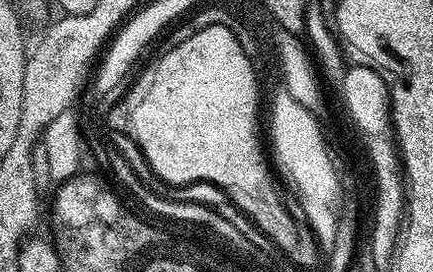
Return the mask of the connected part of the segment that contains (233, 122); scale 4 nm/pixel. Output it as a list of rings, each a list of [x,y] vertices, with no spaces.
[[[214,24],[208,26],[204,30],[192,31],[184,35],[177,41],[175,48],[170,48],[163,54],[159,60],[154,60],[142,73],[138,76],[138,81],[134,84],[134,89],[129,89],[130,96],[130,124],[134,124],[134,136],[138,136],[138,140],[142,140],[142,148],[146,148],[146,156],[150,156],[150,160],[154,160],[154,168],[158,168],[158,172],[162,172],[162,176],[170,176],[170,180],[194,180],[194,176],[208,177],[211,185],[217,188],[227,188],[230,196],[234,199],[233,207],[240,210],[244,214],[253,214],[255,222],[261,222],[263,228],[267,228],[272,234],[278,234],[282,240],[286,242],[302,241],[302,234],[294,234],[298,220],[296,216],[286,209],[286,204],[282,201],[279,185],[272,183],[267,179],[266,168],[262,168],[262,156],[258,156],[258,144],[254,144],[254,128],[256,127],[256,110],[260,106],[258,100],[258,85],[260,80],[255,75],[254,68],[249,62],[249,58],[245,56],[244,50],[241,48],[240,42],[237,41],[236,34],[232,30],[222,24]]]

